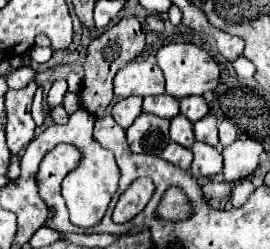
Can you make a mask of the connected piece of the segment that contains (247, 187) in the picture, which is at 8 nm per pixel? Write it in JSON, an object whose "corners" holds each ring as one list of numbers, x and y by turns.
{"corners":[[242,181,242,183,236,183,236,187,232,189,232,197,230,197,230,201,232,201,232,205,238,209,240,205,244,205,248,199,250,199,250,195,254,193,254,185,250,183,250,181]]}

